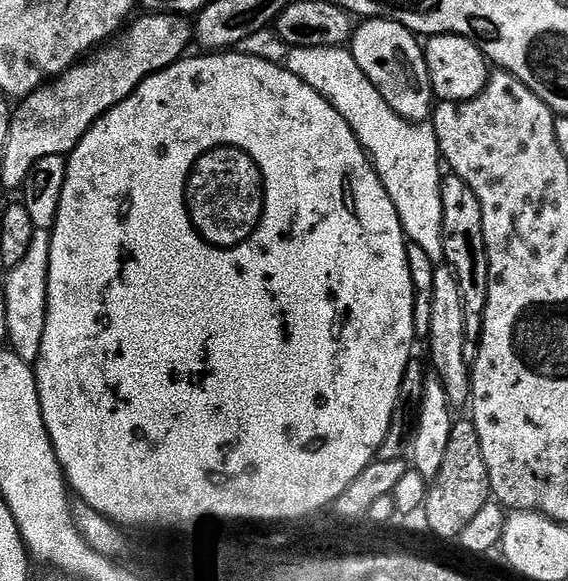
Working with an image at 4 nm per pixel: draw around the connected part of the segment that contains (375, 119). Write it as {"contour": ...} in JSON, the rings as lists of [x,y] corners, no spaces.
{"contour":[[[297,47],[296,49],[288,48],[286,52],[285,68],[293,75],[297,75],[297,79],[301,79],[309,87],[313,87],[313,91],[317,91],[317,95],[324,97],[337,111],[337,115],[341,115],[341,119],[345,119],[345,123],[349,123],[353,135],[367,153],[367,158],[371,161],[375,174],[381,179],[385,191],[389,191],[389,199],[393,199],[393,207],[397,207],[403,236],[410,244],[421,247],[421,251],[425,251],[425,255],[429,255],[431,261],[442,262],[443,232],[441,231],[441,187],[439,186],[441,158],[435,128],[429,123],[407,121],[401,115],[397,115],[393,111],[393,107],[389,107],[389,103],[385,103],[385,99],[381,99],[377,87],[373,87],[373,83],[369,83],[365,71],[361,71],[361,67],[357,67],[357,59],[353,59],[350,48]]]}

